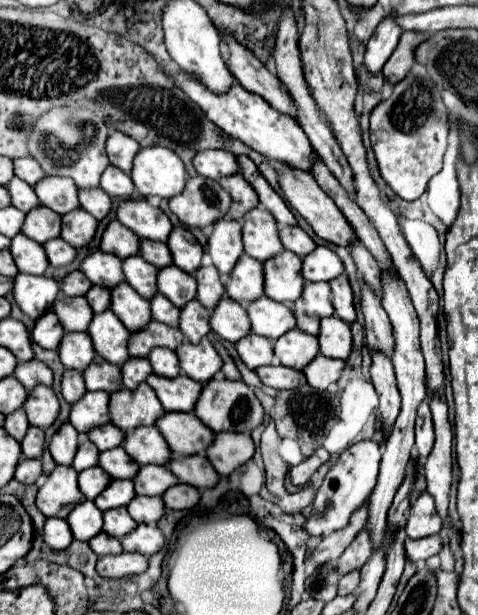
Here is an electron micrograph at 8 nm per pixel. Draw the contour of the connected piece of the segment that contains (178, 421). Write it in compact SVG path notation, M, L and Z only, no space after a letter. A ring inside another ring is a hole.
M165 412L157 418L155 426L175 456L205 454L205 448L215 436L215 432L209 432L193 412Z

